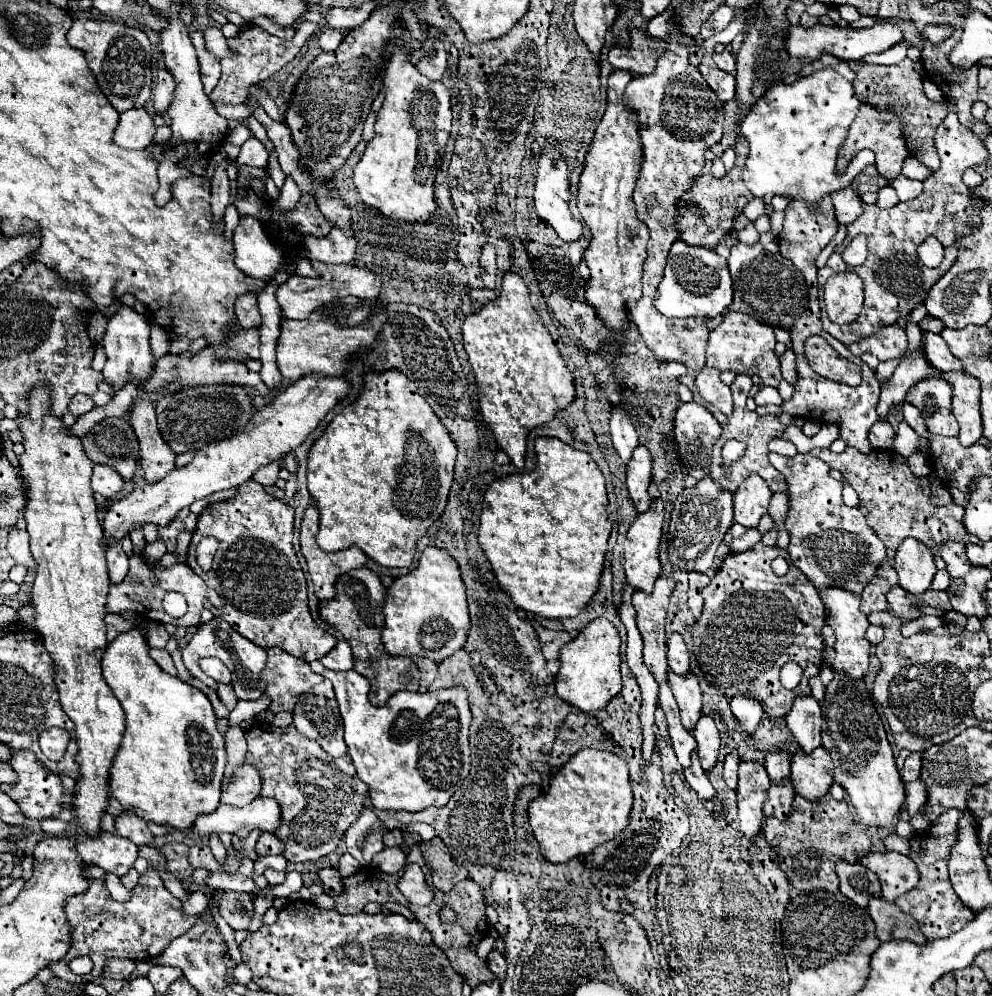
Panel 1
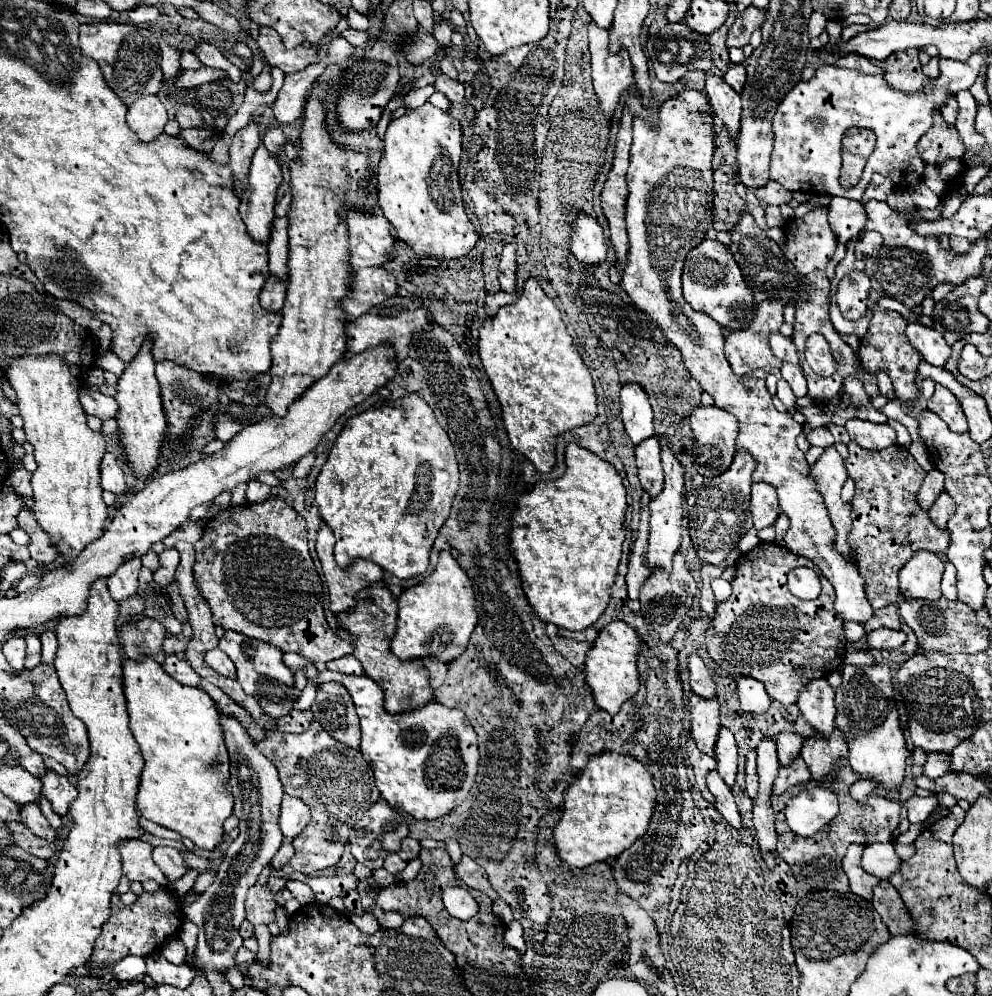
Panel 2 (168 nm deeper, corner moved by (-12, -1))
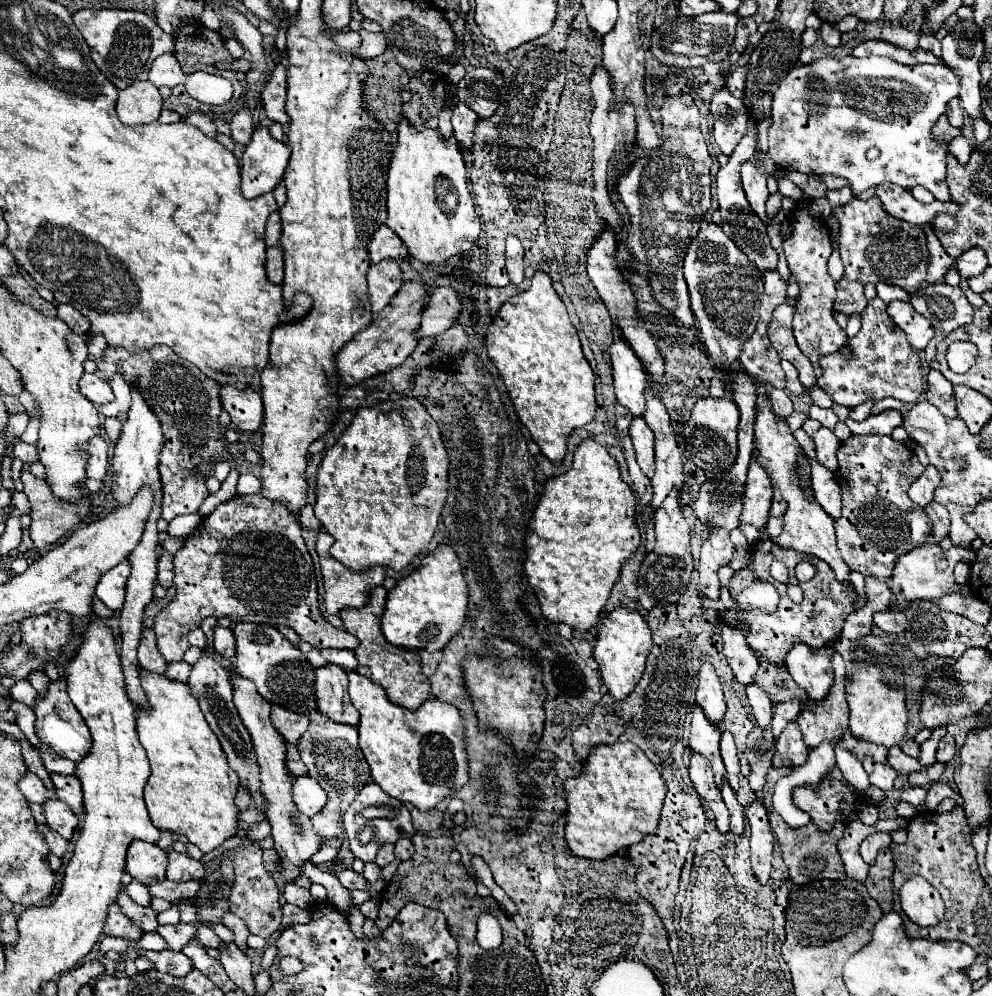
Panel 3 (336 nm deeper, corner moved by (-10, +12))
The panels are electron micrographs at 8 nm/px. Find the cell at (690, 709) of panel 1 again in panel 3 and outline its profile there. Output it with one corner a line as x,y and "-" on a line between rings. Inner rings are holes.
699,706
693,708
693,722
691,722
691,736
689,736
689,748
701,756
705,756
711,762
715,782
721,786
721,780
725,778
725,766
719,754
719,738
721,730
713,726

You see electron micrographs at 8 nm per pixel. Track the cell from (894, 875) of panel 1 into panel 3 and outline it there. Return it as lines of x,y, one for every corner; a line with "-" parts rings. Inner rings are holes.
877,832
877,834
871,834
863,844
861,844
861,856
867,864
873,864
873,860
877,858
877,852
879,848
883,846
889,846
891,844
891,836
885,834
885,832

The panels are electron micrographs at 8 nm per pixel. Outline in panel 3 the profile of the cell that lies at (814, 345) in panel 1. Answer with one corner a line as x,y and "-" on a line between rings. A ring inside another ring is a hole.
881,298
867,302
863,316
863,326
857,336
847,340
851,358
843,360
841,352
821,358
823,374
819,378
819,388
831,396
831,400
845,408
855,408
867,400
881,400
893,396
901,402
915,404
923,392
923,372
919,352
909,344
905,332
893,324
887,314
887,304

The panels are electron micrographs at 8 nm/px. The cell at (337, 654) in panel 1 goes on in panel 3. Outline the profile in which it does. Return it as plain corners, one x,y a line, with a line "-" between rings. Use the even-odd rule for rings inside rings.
321,650
321,654
329,664
337,664
337,666
345,668
347,672
353,672
357,668
357,660
355,660
353,652
347,652
347,650

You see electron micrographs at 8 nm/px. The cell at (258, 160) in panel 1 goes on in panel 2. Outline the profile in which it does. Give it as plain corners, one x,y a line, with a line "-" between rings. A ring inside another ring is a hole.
261,143
253,155
253,161
251,161
251,167
249,167
249,179
247,179
247,189
245,193
241,195
241,207
239,207
239,213
241,213
241,219
245,221
247,225
247,233
257,241
257,243
269,243
269,237
271,237
271,225
273,225
273,219
275,219
275,213
273,213
273,207
275,207
275,193
277,193
277,187
281,183
281,167
279,167
279,161
267,151
267,147

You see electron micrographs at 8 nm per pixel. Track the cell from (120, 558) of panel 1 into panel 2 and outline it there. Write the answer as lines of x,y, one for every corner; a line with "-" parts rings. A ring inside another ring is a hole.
133,557
129,561
125,561
109,579
107,579
107,587
111,597
115,597
115,601
123,601
131,595
137,593
137,575
141,569
141,559

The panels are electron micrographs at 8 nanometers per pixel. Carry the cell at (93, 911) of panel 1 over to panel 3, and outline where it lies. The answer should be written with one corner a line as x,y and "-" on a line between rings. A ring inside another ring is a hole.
117,902
109,906
109,916
107,916
103,932
107,936
117,936
117,938
127,938
127,940
139,940
143,936
143,930
121,914

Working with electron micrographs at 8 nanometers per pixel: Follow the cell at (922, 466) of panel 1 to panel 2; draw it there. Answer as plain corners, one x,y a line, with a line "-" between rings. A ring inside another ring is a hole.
931,469
921,485
919,491
919,505
923,509
929,509
933,505
933,501
939,497
939,493
943,491
943,473
939,473
939,469

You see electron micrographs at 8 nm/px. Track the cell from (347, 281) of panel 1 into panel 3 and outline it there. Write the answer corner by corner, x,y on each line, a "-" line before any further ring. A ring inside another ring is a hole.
381,260
379,264
371,264
367,272
367,282
373,312
381,312
403,284
401,268
395,260

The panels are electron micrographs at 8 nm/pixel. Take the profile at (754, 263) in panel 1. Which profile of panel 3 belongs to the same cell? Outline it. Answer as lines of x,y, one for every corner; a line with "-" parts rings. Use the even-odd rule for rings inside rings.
753,116
749,118
749,132
745,136
745,140
741,140
735,148
735,152
729,156
729,162
725,168
719,170
717,174
717,198
719,198
719,212
723,216
723,232
749,256
749,260
761,270
771,270
777,266
777,252
773,250
769,236
767,236
767,228
765,224
759,220
759,216
749,208
749,202
745,200
745,192
741,188
741,164
749,158
753,158
753,152
757,150
757,120
753,120

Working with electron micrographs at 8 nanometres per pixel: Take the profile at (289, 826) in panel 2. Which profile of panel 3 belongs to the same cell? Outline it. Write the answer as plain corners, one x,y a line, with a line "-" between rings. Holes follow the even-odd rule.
301,776
301,778
295,778
295,784
293,784
293,800
303,814
315,816
325,806
327,792
317,784
317,780
309,776

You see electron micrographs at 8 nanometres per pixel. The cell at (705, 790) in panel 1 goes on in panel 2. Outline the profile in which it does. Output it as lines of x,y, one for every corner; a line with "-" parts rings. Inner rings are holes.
711,771
707,773
707,785
709,785
709,791
713,793
715,797
715,807
719,809
719,813
725,817
725,821
733,827
739,827
741,825
741,817
739,817
739,809
733,801
733,795
731,795
731,789
727,787
727,783
719,777
717,771

